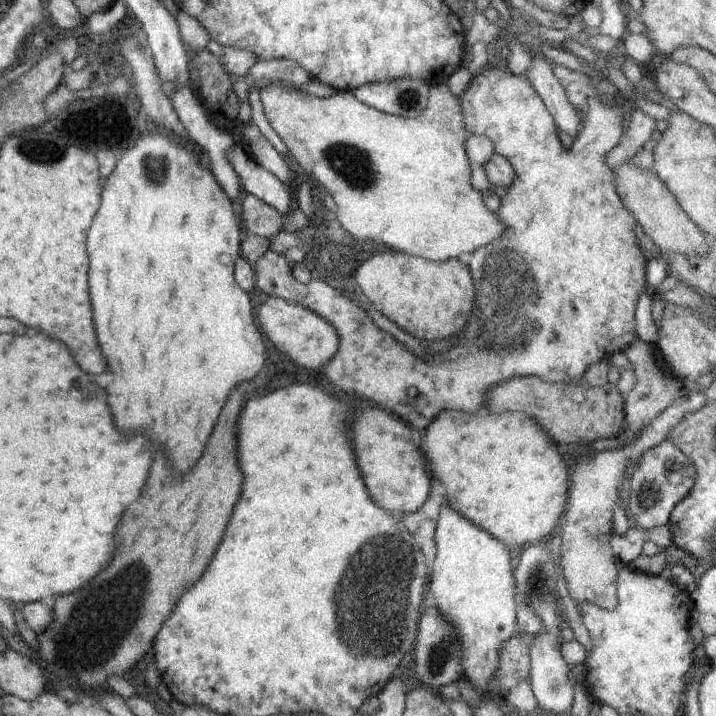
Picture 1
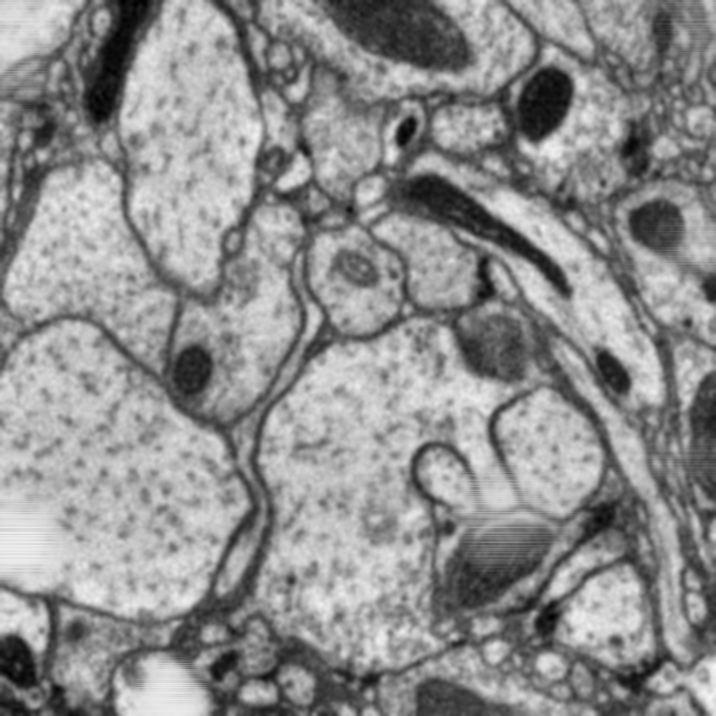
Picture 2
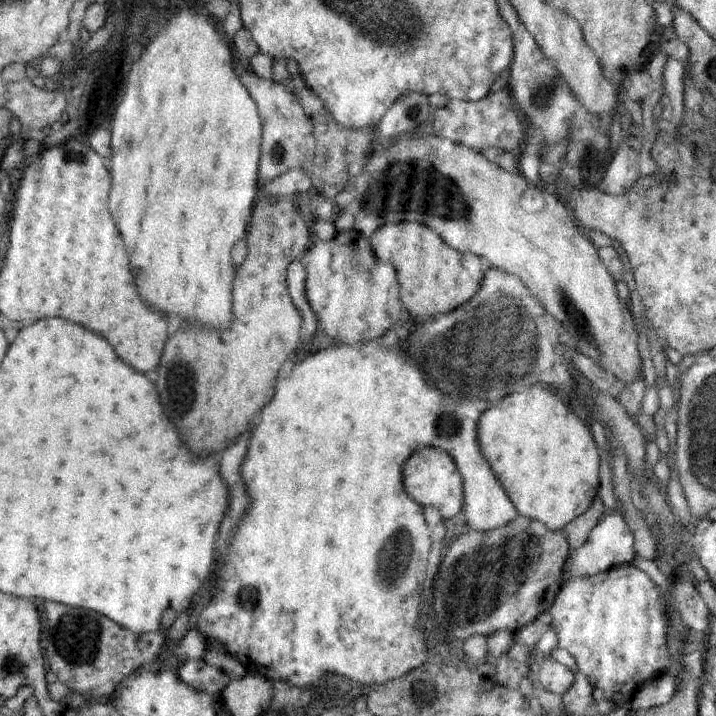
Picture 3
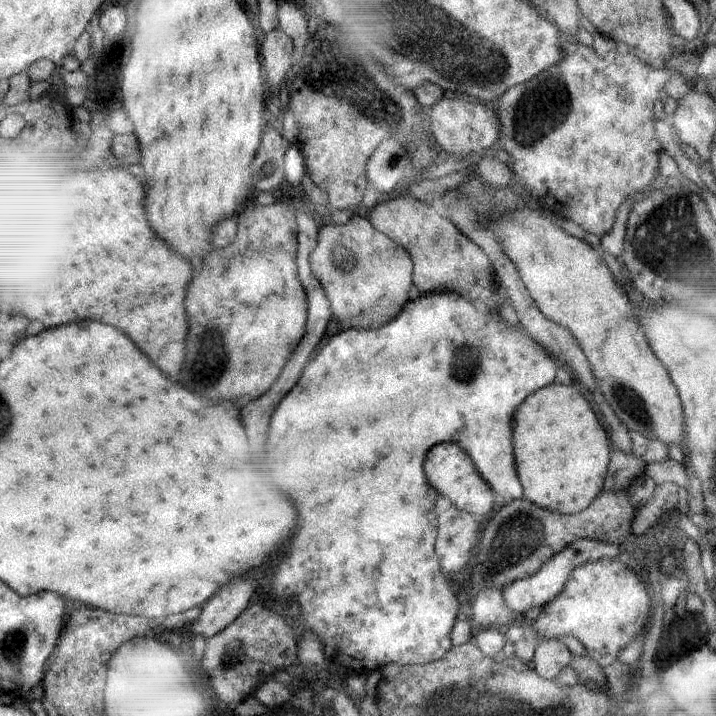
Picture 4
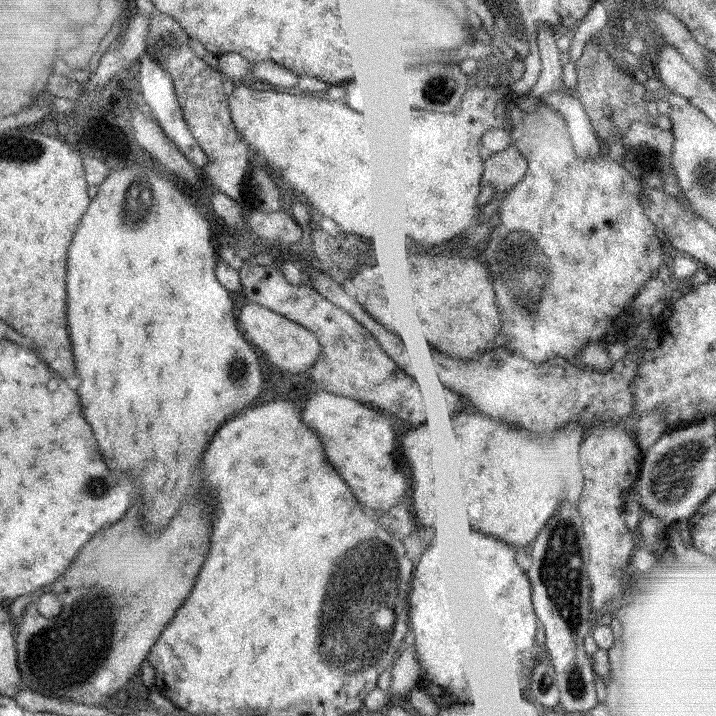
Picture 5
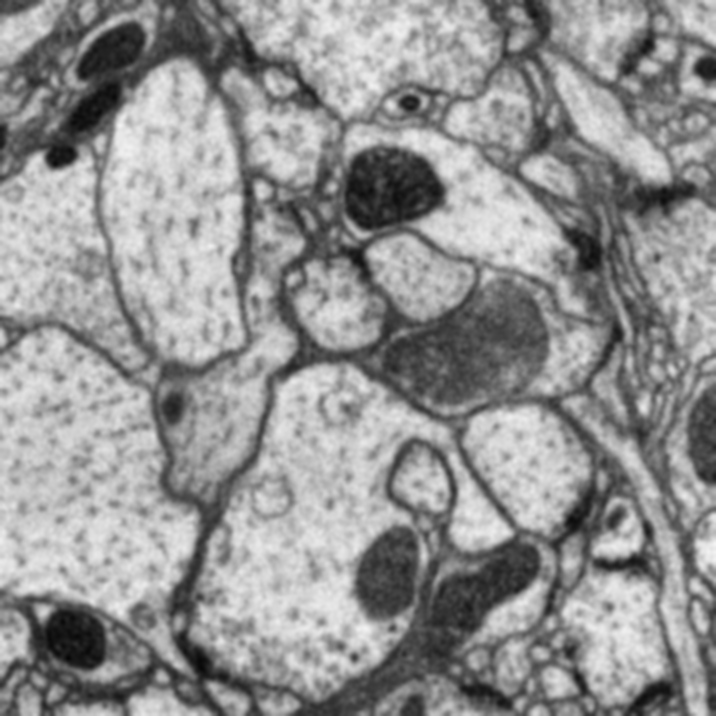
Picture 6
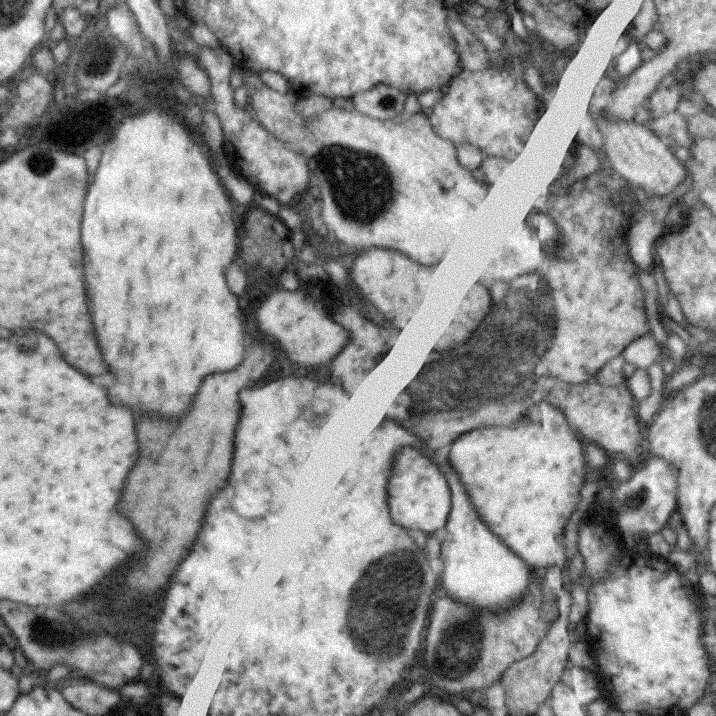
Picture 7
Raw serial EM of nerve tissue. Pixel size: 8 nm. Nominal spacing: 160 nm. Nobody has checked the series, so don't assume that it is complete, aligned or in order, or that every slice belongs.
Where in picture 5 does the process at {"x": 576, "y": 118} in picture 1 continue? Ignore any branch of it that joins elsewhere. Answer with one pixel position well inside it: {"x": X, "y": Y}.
{"x": 552, "y": 62}

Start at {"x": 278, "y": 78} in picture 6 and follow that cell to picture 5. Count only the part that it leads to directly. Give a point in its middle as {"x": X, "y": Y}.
{"x": 418, "y": 174}

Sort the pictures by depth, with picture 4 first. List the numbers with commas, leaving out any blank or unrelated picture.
4, 2, 3, 6, 7, 1, 5

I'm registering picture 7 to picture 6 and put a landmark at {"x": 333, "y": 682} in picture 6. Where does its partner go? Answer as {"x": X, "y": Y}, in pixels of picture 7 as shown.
{"x": 336, "y": 697}

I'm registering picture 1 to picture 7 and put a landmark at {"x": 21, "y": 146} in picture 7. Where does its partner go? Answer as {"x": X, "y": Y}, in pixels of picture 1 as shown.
{"x": 30, "y": 139}

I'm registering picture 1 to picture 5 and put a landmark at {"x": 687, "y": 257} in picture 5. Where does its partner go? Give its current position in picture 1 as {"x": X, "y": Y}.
{"x": 665, "y": 261}

